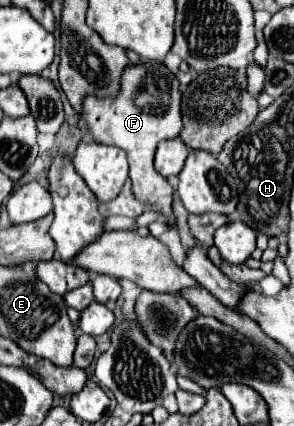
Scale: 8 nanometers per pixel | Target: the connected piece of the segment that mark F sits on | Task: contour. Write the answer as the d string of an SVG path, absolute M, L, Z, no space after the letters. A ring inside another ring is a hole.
M163 61L127 65L125 73L121 75L119 93L109 99L99 99L93 95L85 97L81 117L85 119L89 133L93 135L95 141L121 147L127 153L129 177L133 181L135 197L153 205L167 217L169 225L175 225L175 215L171 209L173 189L169 187L165 177L161 177L153 167L153 155L161 139L177 137L179 131L183 129L181 89L177 75L171 73Z

